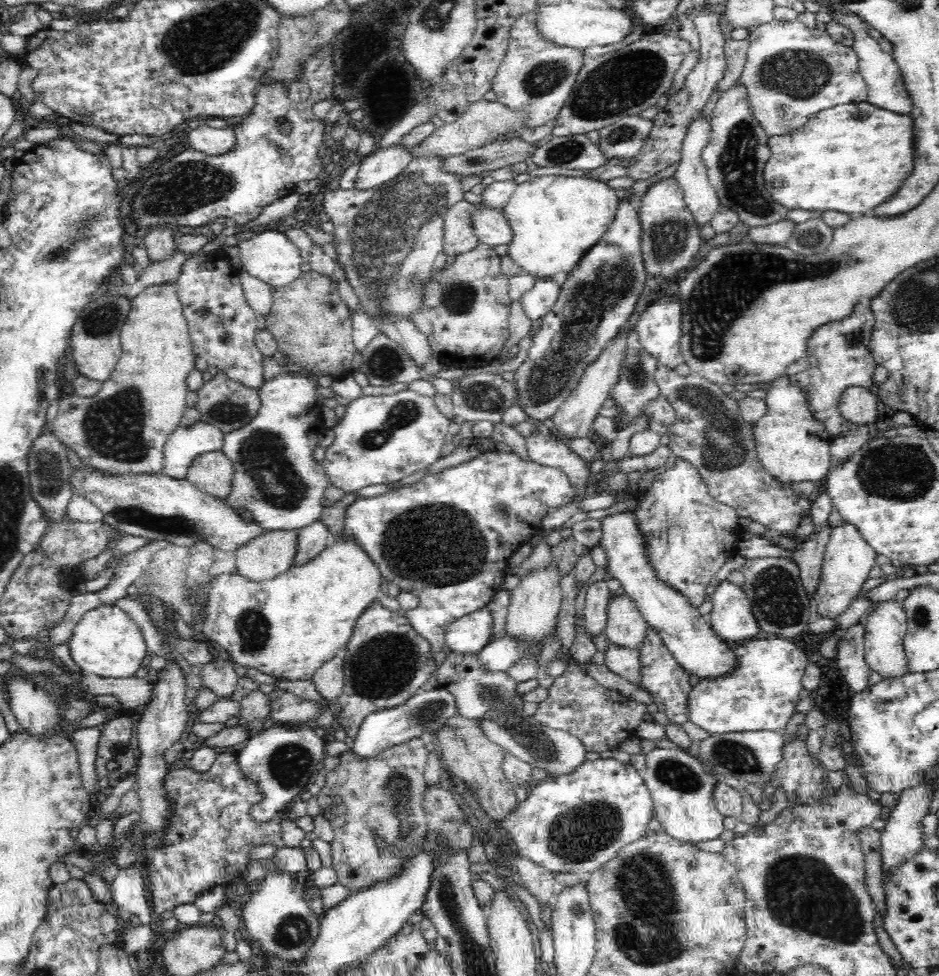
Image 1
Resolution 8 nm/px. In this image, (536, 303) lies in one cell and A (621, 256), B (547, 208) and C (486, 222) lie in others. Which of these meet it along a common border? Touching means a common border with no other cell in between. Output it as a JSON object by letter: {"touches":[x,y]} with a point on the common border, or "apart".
{"A":{"touches":[557,297]},"B":{"touches":[549,274]},"C":"apart"}

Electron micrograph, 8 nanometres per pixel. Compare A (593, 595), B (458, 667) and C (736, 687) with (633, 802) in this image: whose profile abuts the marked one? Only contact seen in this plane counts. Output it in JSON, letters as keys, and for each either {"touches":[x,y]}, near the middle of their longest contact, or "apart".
{"A":"apart","B":{"touches":[569,774]},"C":"apart"}

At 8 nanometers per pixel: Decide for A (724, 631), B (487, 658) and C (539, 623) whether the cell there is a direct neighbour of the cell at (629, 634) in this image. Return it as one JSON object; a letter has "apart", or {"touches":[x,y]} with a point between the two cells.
{"A":"apart","B":"apart","C":"apart"}

